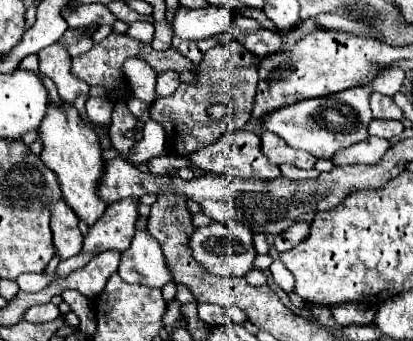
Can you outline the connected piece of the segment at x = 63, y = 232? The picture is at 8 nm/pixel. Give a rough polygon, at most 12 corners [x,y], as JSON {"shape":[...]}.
{"shape":[[65,200],[45,206],[51,214],[53,244],[61,260],[77,256],[83,234]]}

